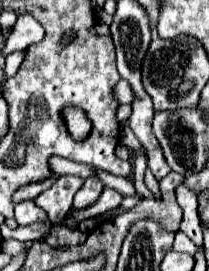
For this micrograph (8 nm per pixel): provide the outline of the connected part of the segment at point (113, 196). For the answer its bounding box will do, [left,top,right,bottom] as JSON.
[75,188,123,222]

